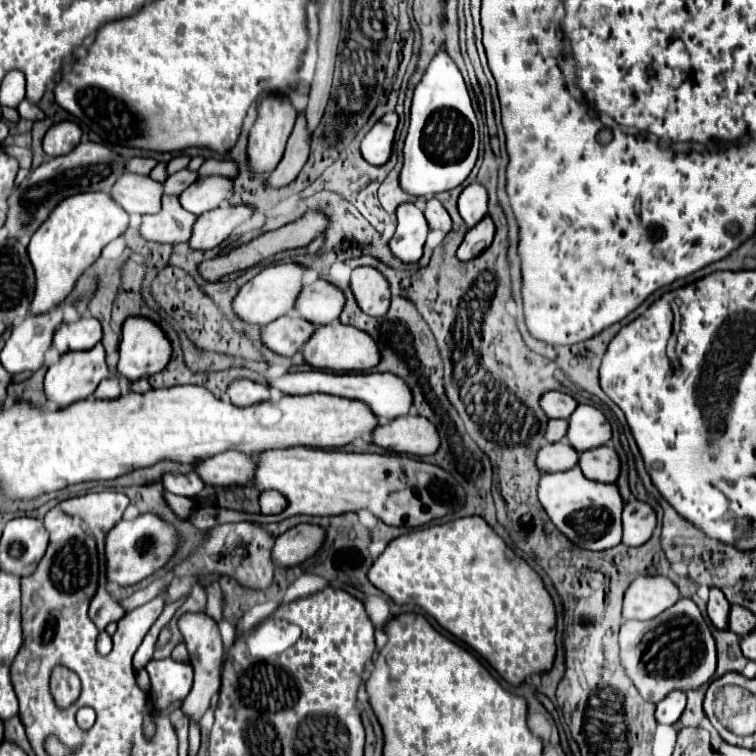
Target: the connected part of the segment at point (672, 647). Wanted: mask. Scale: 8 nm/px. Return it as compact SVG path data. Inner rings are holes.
M680 599L674 607L666 609L662 615L650 621L626 621L620 629L620 657L628 677L638 687L640 695L652 703L662 701L672 689L696 689L708 683L716 671L716 643L708 623L704 621L700 609L692 599Z

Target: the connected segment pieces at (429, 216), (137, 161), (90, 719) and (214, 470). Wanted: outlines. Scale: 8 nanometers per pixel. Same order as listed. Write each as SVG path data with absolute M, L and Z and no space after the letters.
M430 199L426 203L426 221L430 225L430 229L440 229L444 233L448 233L452 229L452 219L448 215L448 211L442 207L442 203L438 199Z
M134 157L134 159L130 159L128 163L126 163L126 167L128 167L128 171L132 171L132 173L140 173L140 175L148 175L154 167L156 167L156 159L150 159L150 157Z
M84 706L76 713L76 721L82 729L90 729L96 721L96 713L91 707Z
M224 451L210 459L198 461L194 471L208 485L250 483L250 471L254 471L254 455L246 455L240 451Z

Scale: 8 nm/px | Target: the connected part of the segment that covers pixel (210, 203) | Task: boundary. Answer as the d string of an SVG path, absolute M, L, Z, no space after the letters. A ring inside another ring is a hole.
M210 175L198 179L198 183L192 183L186 191L182 191L180 203L186 211L194 215L202 215L210 209L220 207L222 201L228 201L232 189L234 189L234 179L222 175Z

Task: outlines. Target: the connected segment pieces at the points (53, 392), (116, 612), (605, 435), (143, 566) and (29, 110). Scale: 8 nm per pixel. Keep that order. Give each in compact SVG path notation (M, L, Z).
M98 343L90 351L70 351L70 353L64 353L60 357L60 361L54 363L48 369L46 379L44 379L44 391L46 391L48 401L54 407L66 407L70 403L76 403L76 401L86 399L88 395L92 395L94 389L98 387L98 383L102 379L106 379L108 375L110 375L110 371L108 371L108 365L106 365L106 353L104 353L102 343Z
M102 583L90 603L90 619L96 623L99 630L104 630L109 623L119 621L124 614L120 603L106 591Z
M578 405L570 417L570 427L566 433L568 443L578 451L588 451L606 445L612 437L612 427L604 413L592 405Z
M156 513L138 515L132 521L120 521L106 535L106 575L120 587L136 585L156 569L164 567L178 545L176 529Z
M26 99L20 103L18 113L20 113L20 117L22 117L22 119L30 119L30 121L38 121L38 119L44 119L44 117L46 117L46 115L44 115L44 111L42 111L38 105L28 103Z

